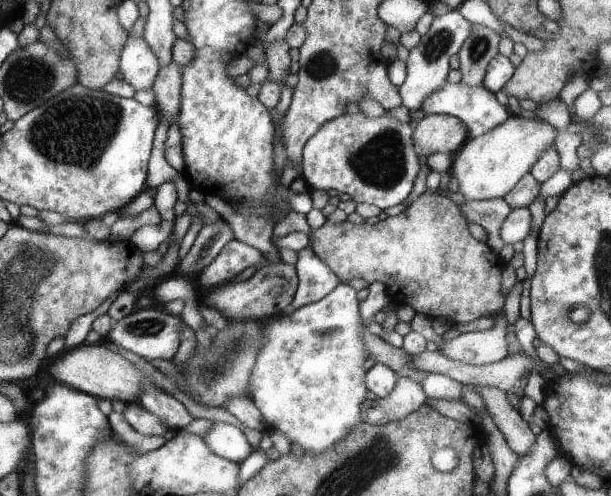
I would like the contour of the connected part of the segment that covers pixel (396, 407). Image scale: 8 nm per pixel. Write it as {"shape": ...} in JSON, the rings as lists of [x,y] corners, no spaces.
{"shape":[[[400,378],[389,396],[375,401],[375,405],[383,407],[385,411],[384,418],[377,422],[377,426],[404,419],[413,411],[422,408],[426,398],[427,395],[419,383],[410,378]]]}

